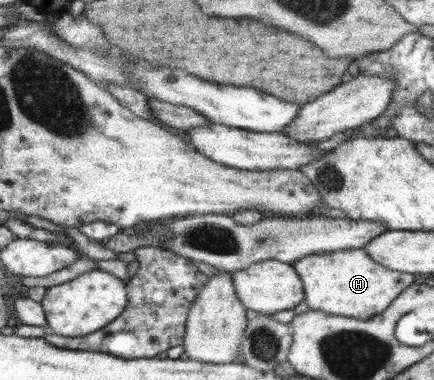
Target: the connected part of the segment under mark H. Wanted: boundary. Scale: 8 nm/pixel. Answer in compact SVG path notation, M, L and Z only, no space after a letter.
M363 248L307 255L292 266L301 276L302 283L306 284L309 310L365 320L386 311L397 295L415 281L413 274L393 271L375 263Z

